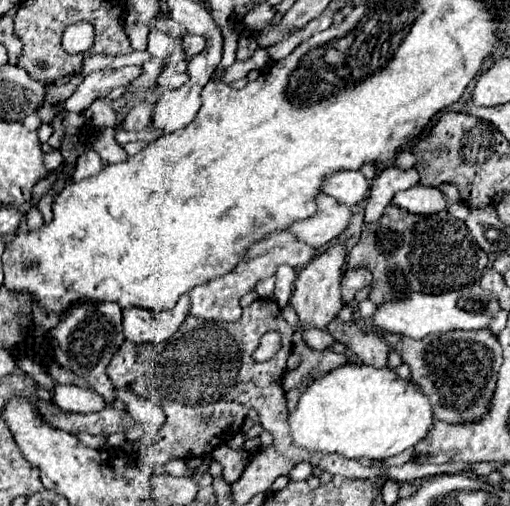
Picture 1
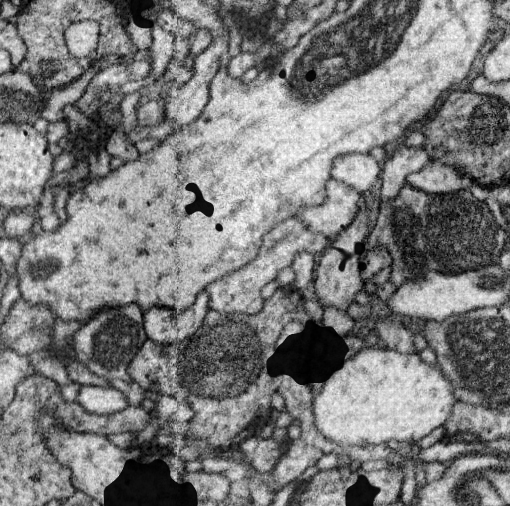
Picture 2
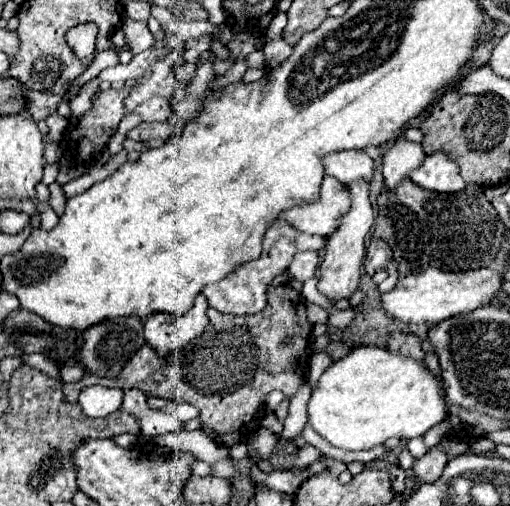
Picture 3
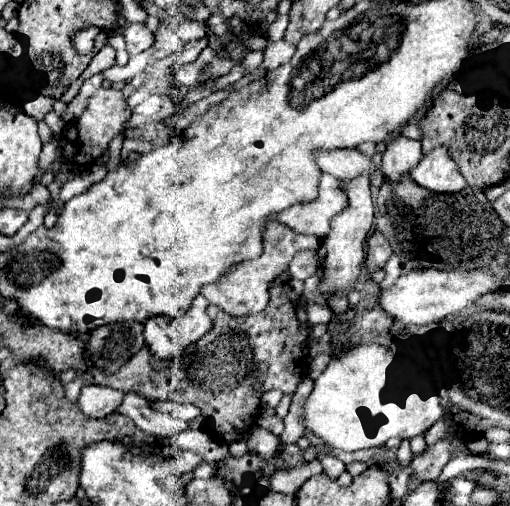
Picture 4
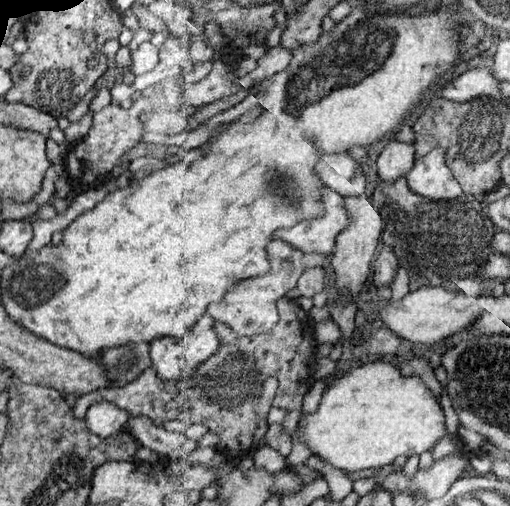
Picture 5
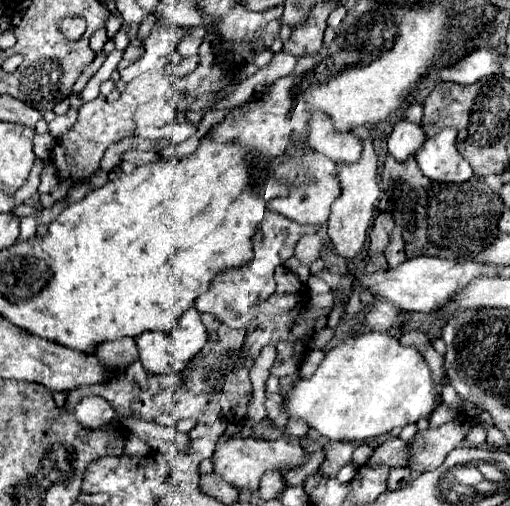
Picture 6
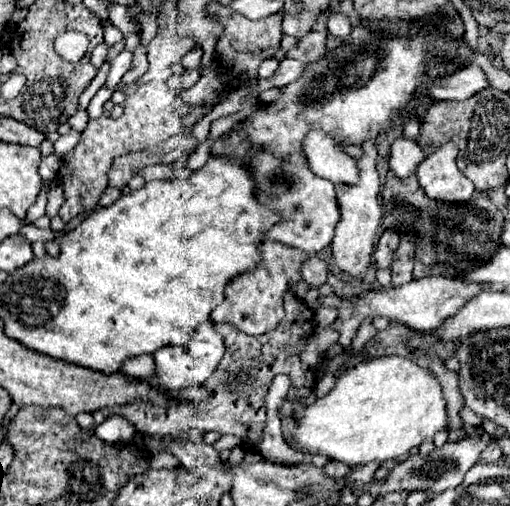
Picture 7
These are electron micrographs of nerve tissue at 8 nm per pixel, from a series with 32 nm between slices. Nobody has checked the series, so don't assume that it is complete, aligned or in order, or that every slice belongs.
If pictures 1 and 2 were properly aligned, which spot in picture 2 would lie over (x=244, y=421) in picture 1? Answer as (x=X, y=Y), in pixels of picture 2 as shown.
(x=271, y=412)

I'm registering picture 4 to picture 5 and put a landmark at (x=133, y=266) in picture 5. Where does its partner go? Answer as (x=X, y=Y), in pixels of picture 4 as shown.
(x=125, y=248)

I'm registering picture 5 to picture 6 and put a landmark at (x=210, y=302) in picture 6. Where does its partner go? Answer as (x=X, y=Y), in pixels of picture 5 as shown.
(x=221, y=309)

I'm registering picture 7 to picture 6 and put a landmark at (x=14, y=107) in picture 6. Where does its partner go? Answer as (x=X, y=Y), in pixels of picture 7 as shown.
(x=19, y=129)

